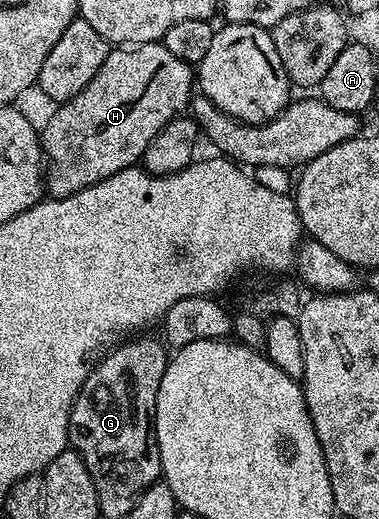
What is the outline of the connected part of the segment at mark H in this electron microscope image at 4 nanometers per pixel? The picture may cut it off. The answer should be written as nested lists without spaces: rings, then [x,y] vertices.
[[[149,41],[147,45],[111,48],[100,71],[92,75],[92,83],[88,83],[80,95],[61,102],[48,125],[40,131],[42,151],[49,165],[44,173],[44,185],[49,196],[76,195],[76,191],[92,187],[108,179],[108,175],[116,175],[116,171],[137,166],[161,129],[189,106],[195,89],[195,70],[186,61],[176,59],[166,45]]]

